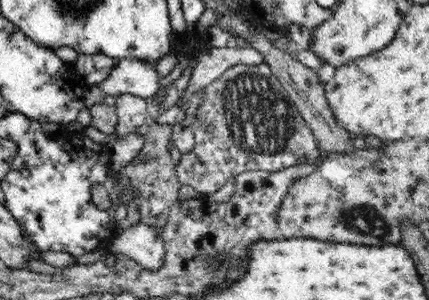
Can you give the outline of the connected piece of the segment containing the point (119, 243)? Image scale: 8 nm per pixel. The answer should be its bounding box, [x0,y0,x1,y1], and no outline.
[108,219,165,270]

